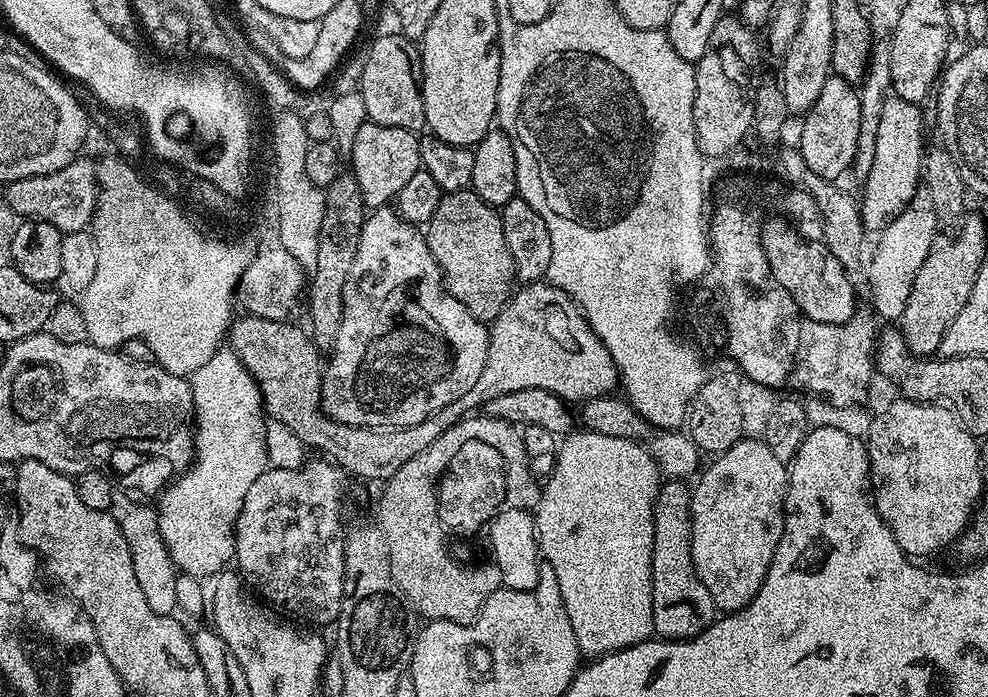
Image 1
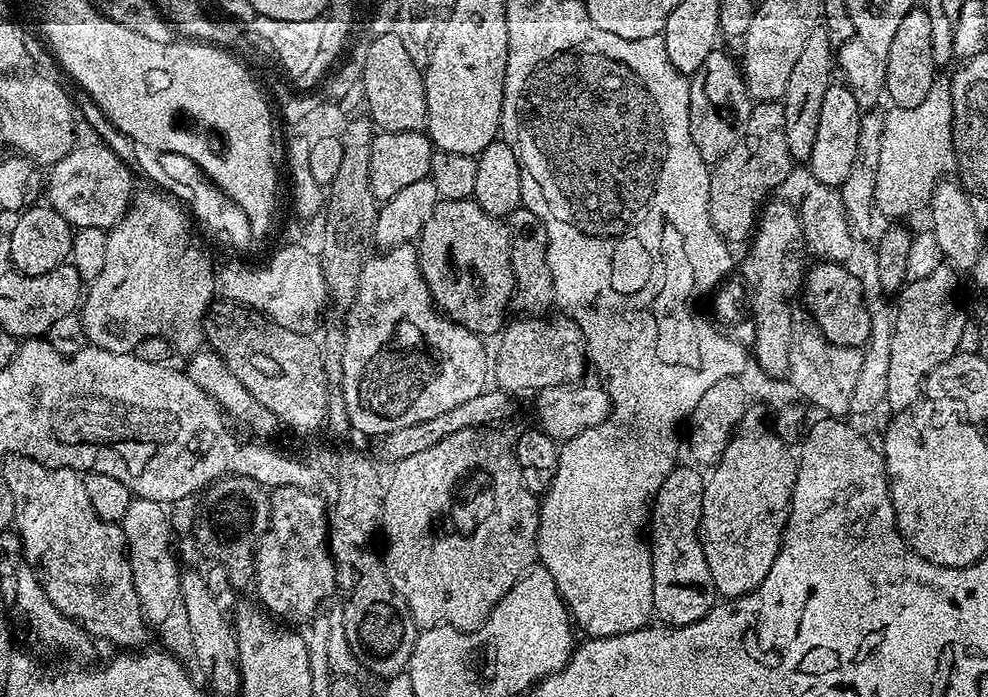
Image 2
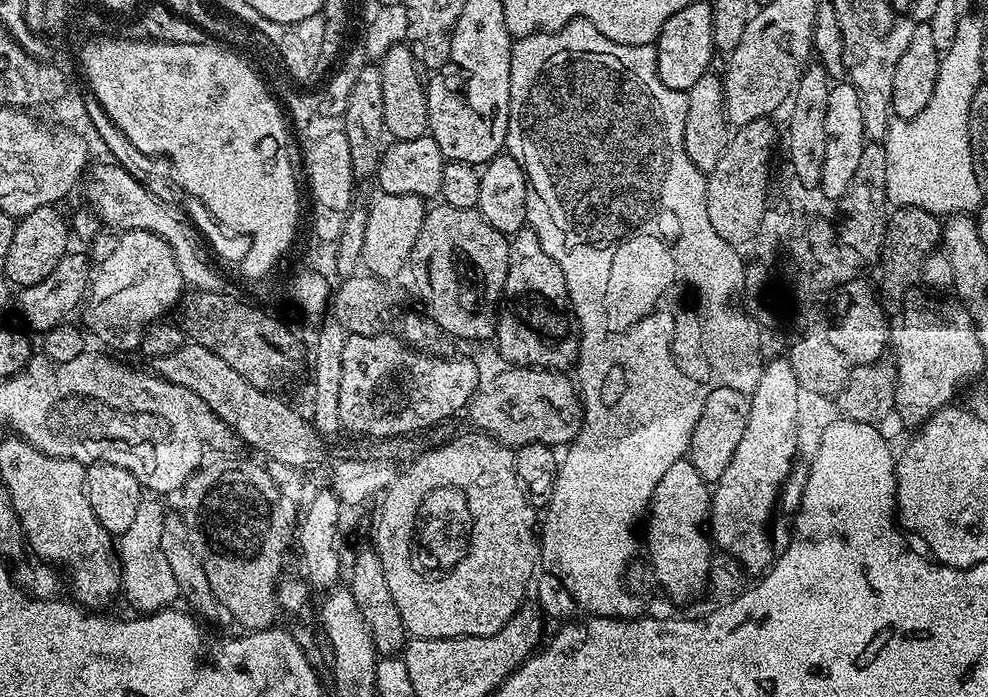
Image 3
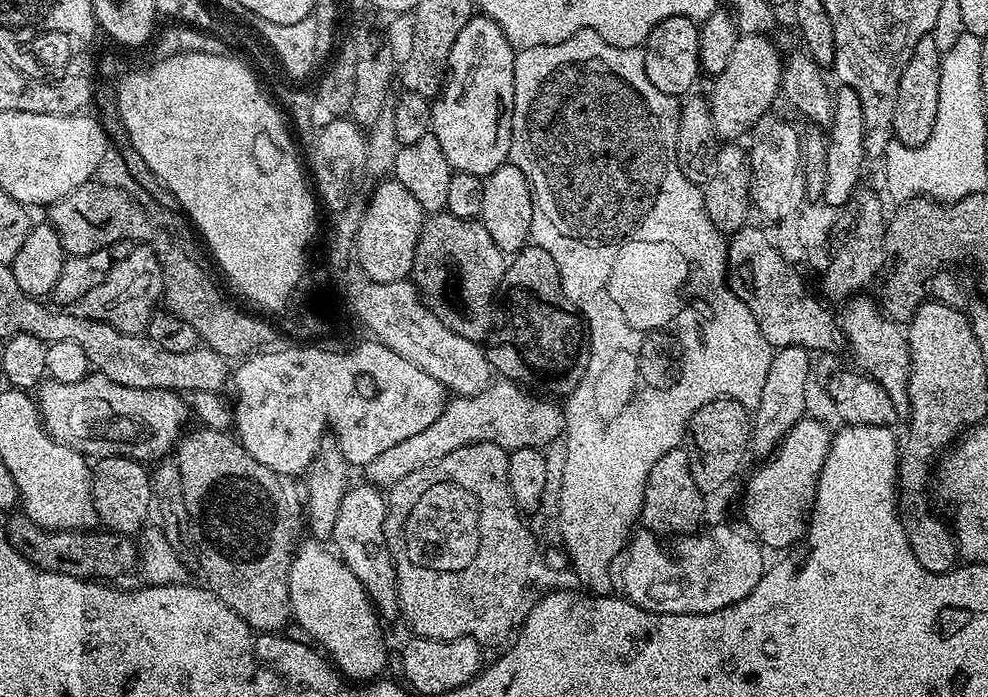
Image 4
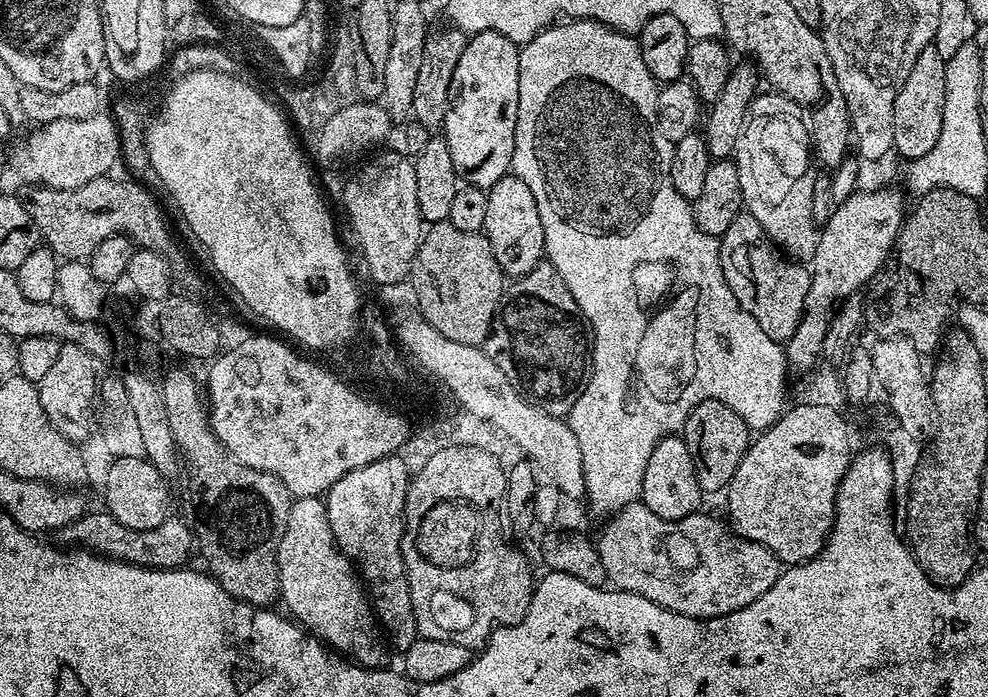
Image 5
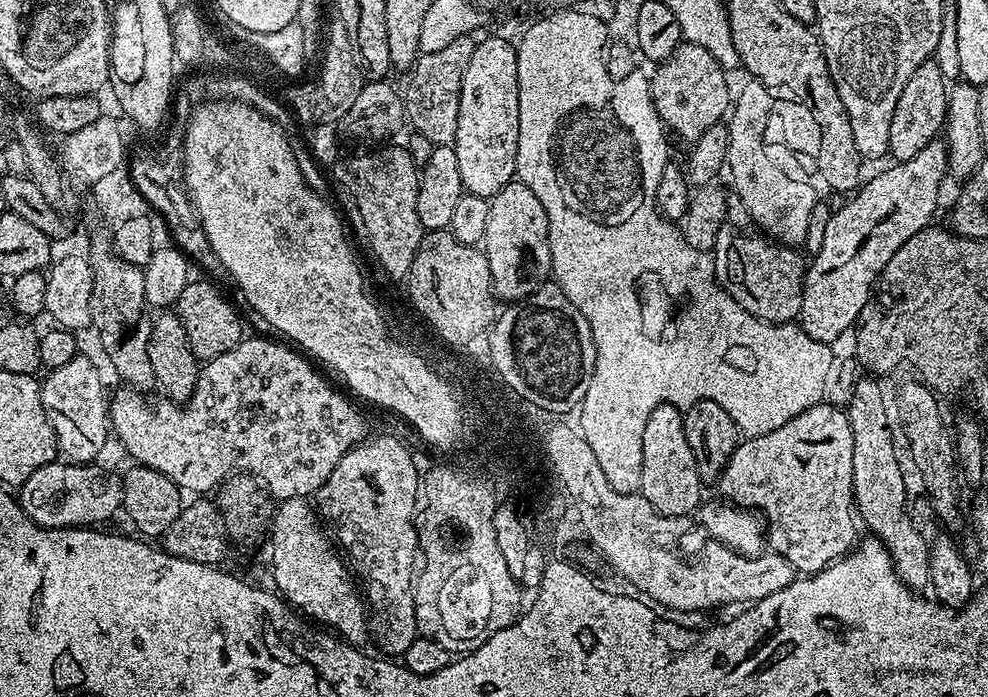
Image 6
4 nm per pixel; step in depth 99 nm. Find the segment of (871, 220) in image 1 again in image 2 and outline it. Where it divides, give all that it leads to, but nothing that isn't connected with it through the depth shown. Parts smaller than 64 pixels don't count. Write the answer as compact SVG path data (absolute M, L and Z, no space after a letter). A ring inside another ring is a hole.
M937 75L930 86L930 94L926 94L926 102L922 102L922 106L914 106L913 108L889 107L884 113L885 129L882 130L882 152L879 155L879 167L877 178L877 189L874 190L875 211L880 212L884 216L908 216L911 212L916 212L919 208L927 209L931 202L931 196L934 190L943 181L948 171L956 168L956 151L954 150L954 142L952 141L952 81L947 75Z

